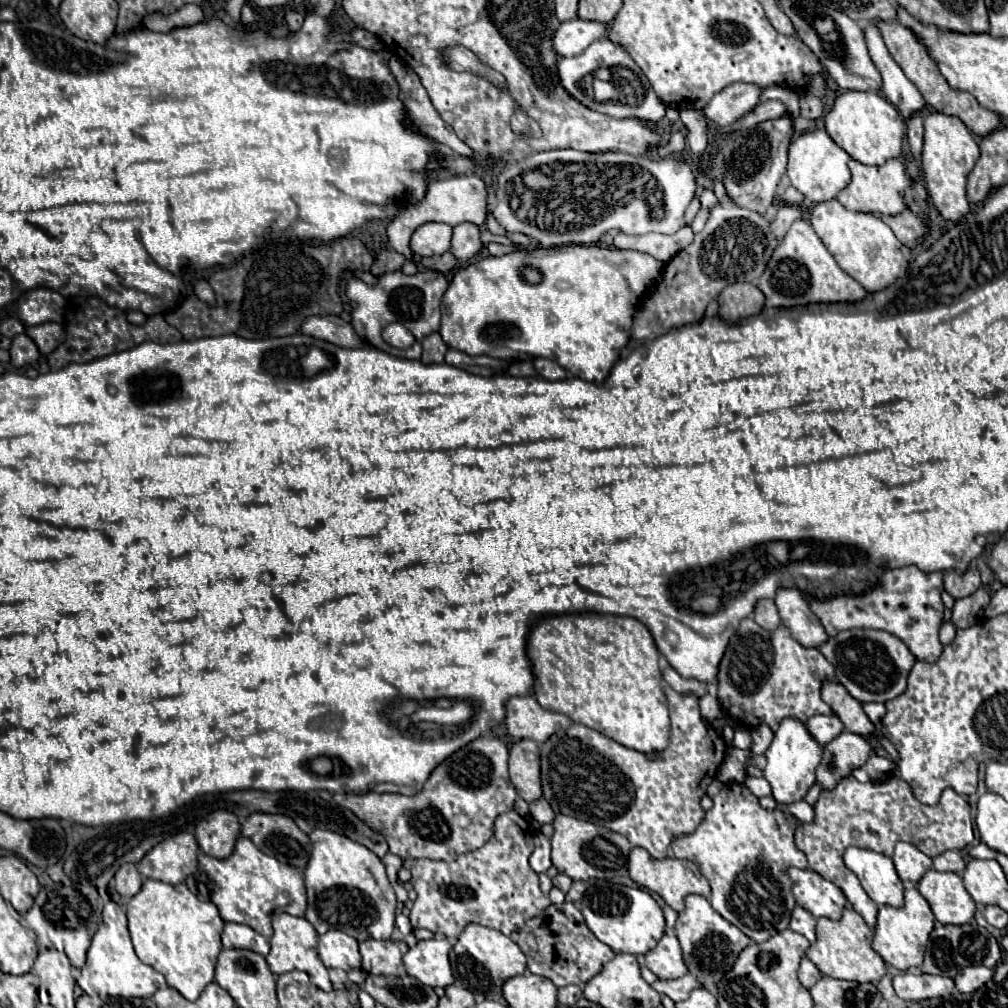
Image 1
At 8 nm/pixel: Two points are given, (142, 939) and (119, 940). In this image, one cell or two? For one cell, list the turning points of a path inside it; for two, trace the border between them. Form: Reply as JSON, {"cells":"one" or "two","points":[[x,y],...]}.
{"cells":"two","points":[[124,906],[128,918],[128,929],[139,960],[160,972],[165,977],[168,985]]}

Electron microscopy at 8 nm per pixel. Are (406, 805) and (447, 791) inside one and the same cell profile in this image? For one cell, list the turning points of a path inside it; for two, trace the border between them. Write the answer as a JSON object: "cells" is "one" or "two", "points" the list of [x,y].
{"cells":"one","points":[[432,795]]}

